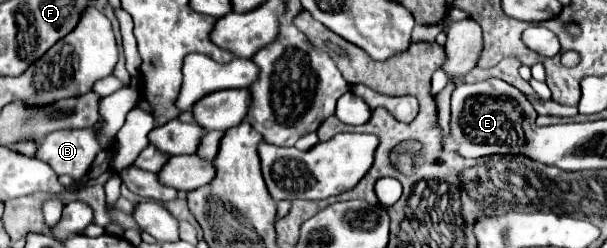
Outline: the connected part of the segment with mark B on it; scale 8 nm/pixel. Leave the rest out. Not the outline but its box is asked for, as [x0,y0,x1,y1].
[36,127,100,181]

